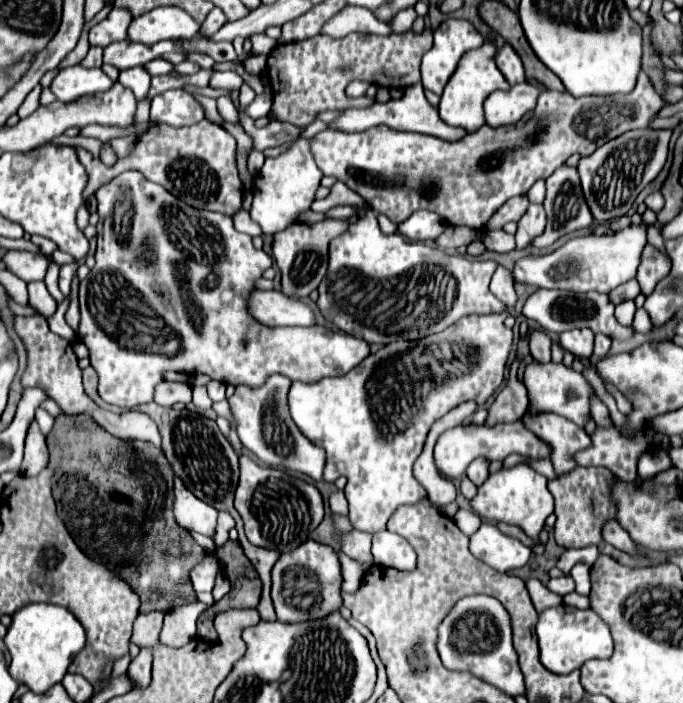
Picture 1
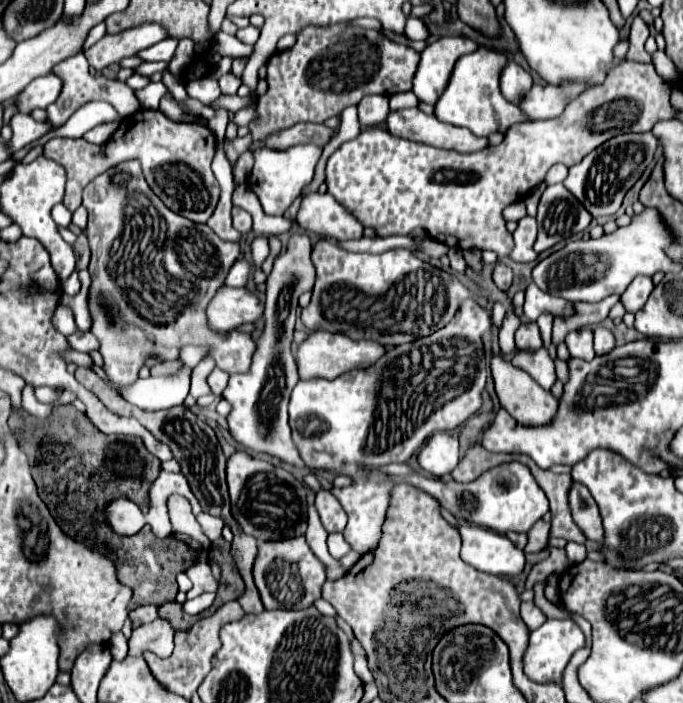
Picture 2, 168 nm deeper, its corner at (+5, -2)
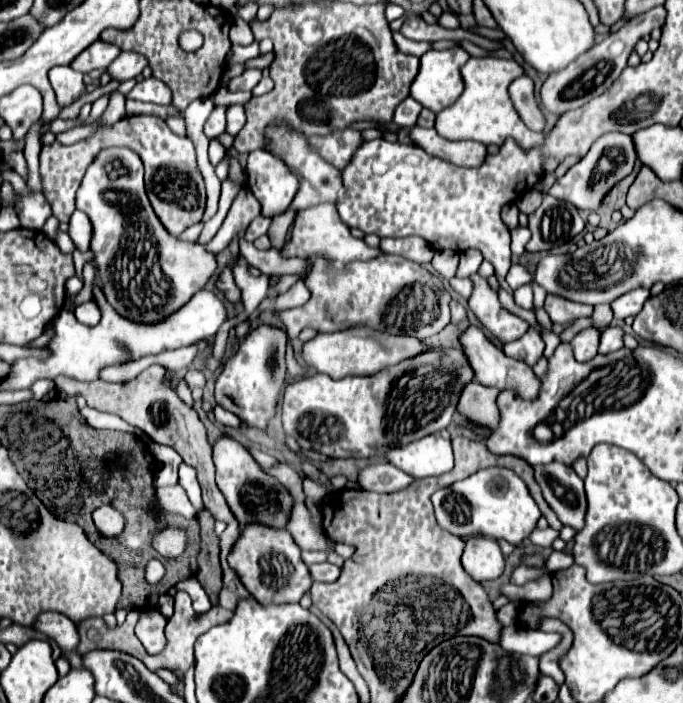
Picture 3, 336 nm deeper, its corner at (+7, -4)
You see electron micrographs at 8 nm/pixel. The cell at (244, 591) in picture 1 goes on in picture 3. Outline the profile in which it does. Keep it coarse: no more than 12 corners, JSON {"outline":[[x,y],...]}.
{"outline":[[208,510],[198,514],[200,554],[198,574],[202,588],[216,604],[222,584],[218,536]]}

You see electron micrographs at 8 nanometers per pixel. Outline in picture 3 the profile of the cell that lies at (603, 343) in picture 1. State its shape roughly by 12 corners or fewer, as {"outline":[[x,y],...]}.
{"outline":[[606,328],[600,340],[600,354],[624,346],[622,328]]}

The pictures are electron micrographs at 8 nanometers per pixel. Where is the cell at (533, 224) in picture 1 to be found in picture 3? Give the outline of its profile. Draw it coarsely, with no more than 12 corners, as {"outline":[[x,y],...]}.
{"outline":[[528,228],[512,230],[512,254],[522,254],[530,240]]}

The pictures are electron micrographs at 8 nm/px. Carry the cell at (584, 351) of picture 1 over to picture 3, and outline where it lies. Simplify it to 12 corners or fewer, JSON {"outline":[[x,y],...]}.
{"outline":[[586,328],[572,340],[578,362],[598,354],[600,330]]}

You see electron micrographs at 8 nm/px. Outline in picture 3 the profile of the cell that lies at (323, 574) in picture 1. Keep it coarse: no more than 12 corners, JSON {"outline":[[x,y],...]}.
{"outline":[[246,524],[228,566],[260,604],[298,602],[312,578],[282,528]]}

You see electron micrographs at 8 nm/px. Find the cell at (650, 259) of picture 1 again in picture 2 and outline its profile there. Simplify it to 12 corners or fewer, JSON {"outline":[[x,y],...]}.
{"outline":[[636,276],[620,300],[628,312],[646,304],[654,284]]}

